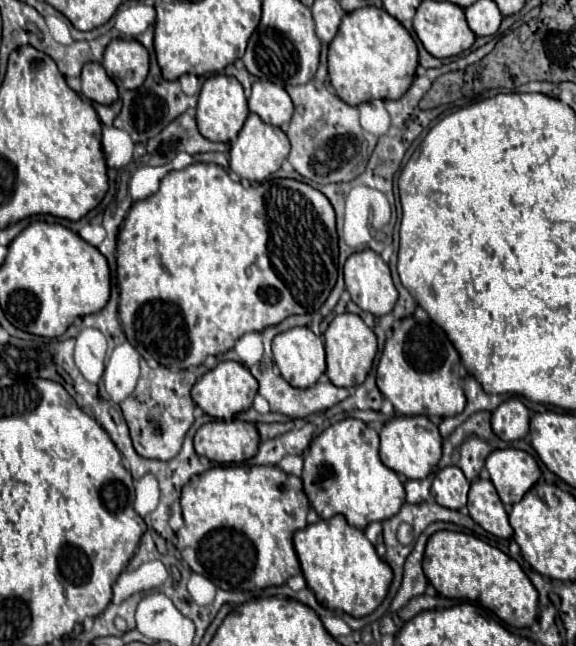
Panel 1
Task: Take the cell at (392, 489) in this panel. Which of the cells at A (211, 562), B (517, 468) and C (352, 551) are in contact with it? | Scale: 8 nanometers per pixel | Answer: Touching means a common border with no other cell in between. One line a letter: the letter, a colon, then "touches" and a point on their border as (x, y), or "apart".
A: touches (305, 492)
B: apart
C: touches (345, 519)

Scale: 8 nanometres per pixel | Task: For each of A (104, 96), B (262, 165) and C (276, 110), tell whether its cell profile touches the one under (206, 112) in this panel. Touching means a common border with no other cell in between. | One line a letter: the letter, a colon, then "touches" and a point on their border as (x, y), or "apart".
A: apart
B: touches (240, 130)
C: touches (247, 105)

